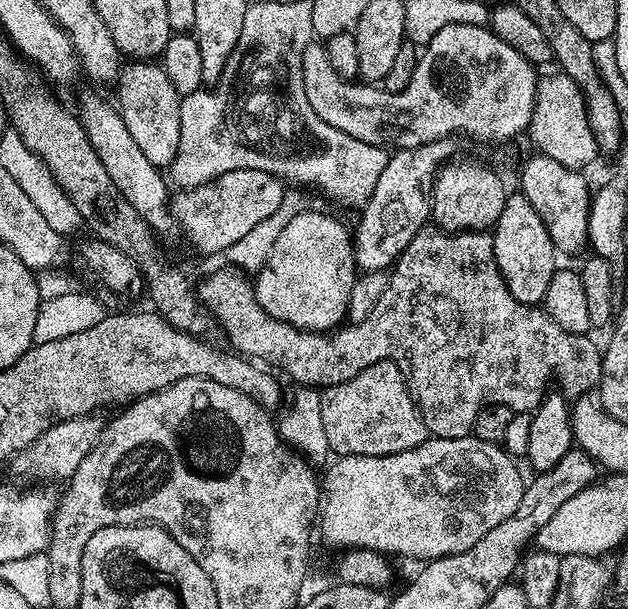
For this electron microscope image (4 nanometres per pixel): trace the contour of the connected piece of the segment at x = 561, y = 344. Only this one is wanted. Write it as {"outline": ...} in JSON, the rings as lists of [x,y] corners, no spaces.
{"outline":[[[427,227],[421,229],[418,234],[410,240],[408,247],[398,256],[398,260],[392,265],[388,273],[388,280],[384,287],[384,295],[372,307],[368,319],[364,319],[358,325],[347,324],[345,327],[338,327],[329,335],[323,335],[321,332],[305,332],[297,329],[296,326],[288,324],[286,321],[277,321],[272,319],[256,299],[254,294],[254,281],[251,280],[245,272],[239,268],[227,267],[228,269],[218,269],[211,277],[206,277],[202,281],[202,286],[197,286],[196,292],[198,300],[202,303],[202,308],[210,314],[211,318],[220,328],[226,332],[226,337],[230,340],[229,348],[233,352],[253,359],[258,363],[265,363],[275,370],[283,369],[288,376],[299,386],[329,387],[348,383],[348,379],[356,379],[360,371],[364,371],[370,365],[378,361],[391,361],[400,367],[400,371],[406,380],[408,391],[412,395],[414,405],[420,411],[424,419],[424,427],[427,434],[432,437],[443,437],[444,439],[456,439],[457,437],[468,437],[474,432],[476,415],[489,405],[506,405],[512,412],[530,413],[537,409],[539,401],[542,400],[547,392],[546,380],[555,373],[562,380],[561,388],[564,390],[567,398],[574,399],[587,396],[591,391],[597,390],[598,384],[594,382],[594,365],[602,365],[603,350],[600,345],[593,341],[593,336],[585,333],[569,333],[555,323],[549,315],[546,314],[545,308],[525,305],[516,300],[512,291],[508,291],[506,281],[502,277],[502,272],[498,269],[496,255],[494,254],[494,234],[490,231],[471,231],[469,233],[446,233],[443,229],[437,227]]]}

